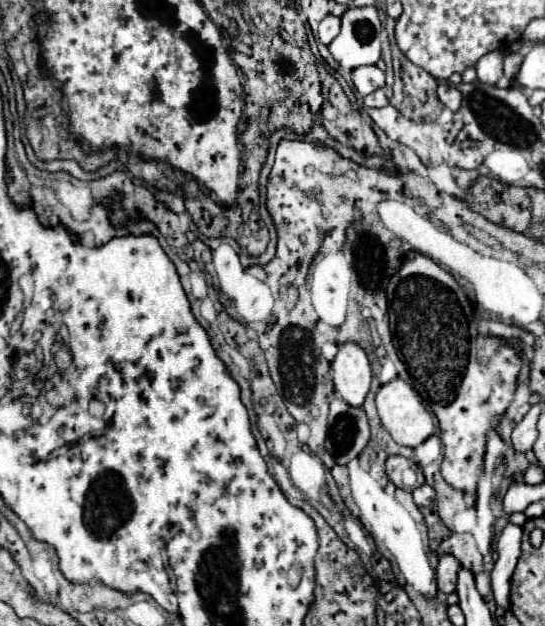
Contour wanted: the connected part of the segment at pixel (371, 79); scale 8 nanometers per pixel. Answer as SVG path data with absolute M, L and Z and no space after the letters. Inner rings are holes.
M361 66L353 70L353 84L361 96L375 92L377 88L385 86L385 72L377 66Z

